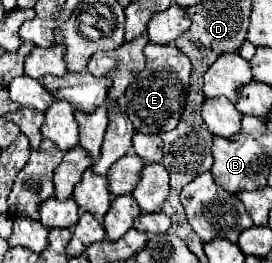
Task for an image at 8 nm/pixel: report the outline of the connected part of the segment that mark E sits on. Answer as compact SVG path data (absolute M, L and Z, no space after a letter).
M152 44L144 48L146 68L130 82L126 88L126 116L134 128L142 134L160 134L178 126L178 120L184 112L184 100L190 84L192 64L186 54L182 54L174 44Z

